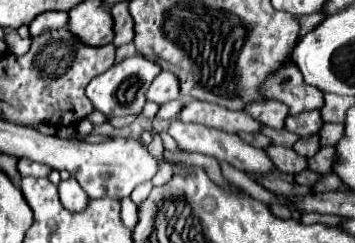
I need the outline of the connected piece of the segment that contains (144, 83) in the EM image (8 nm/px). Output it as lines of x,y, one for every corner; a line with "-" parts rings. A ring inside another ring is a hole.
133,55
123,59
121,63
113,65
111,69
107,69
103,75
95,77
89,85
87,85
87,97
93,103
93,109
103,113
107,119
117,117
117,115
139,115
143,111
145,105
145,93
151,85
151,81
159,75
161,67
155,65
153,61
147,61
141,55

